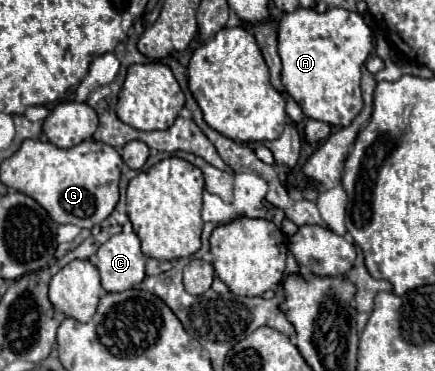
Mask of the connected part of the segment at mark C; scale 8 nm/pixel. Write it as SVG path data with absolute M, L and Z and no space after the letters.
M130 221L122 227L122 232L112 236L98 248L98 264L102 278L102 288L106 292L124 292L144 280L146 256L140 248L140 238L133 232Z

